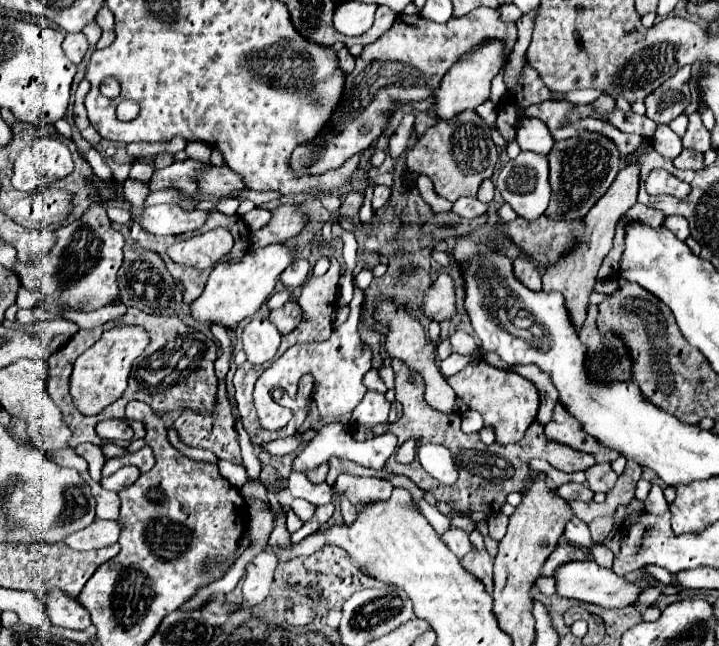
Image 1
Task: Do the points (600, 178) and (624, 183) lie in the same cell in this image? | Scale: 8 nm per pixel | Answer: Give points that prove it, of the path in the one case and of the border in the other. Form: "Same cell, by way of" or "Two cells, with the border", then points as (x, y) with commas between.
Two cells, with the border (583, 220), (588, 211), (608, 191), (616, 175), (620, 172), (622, 165)

